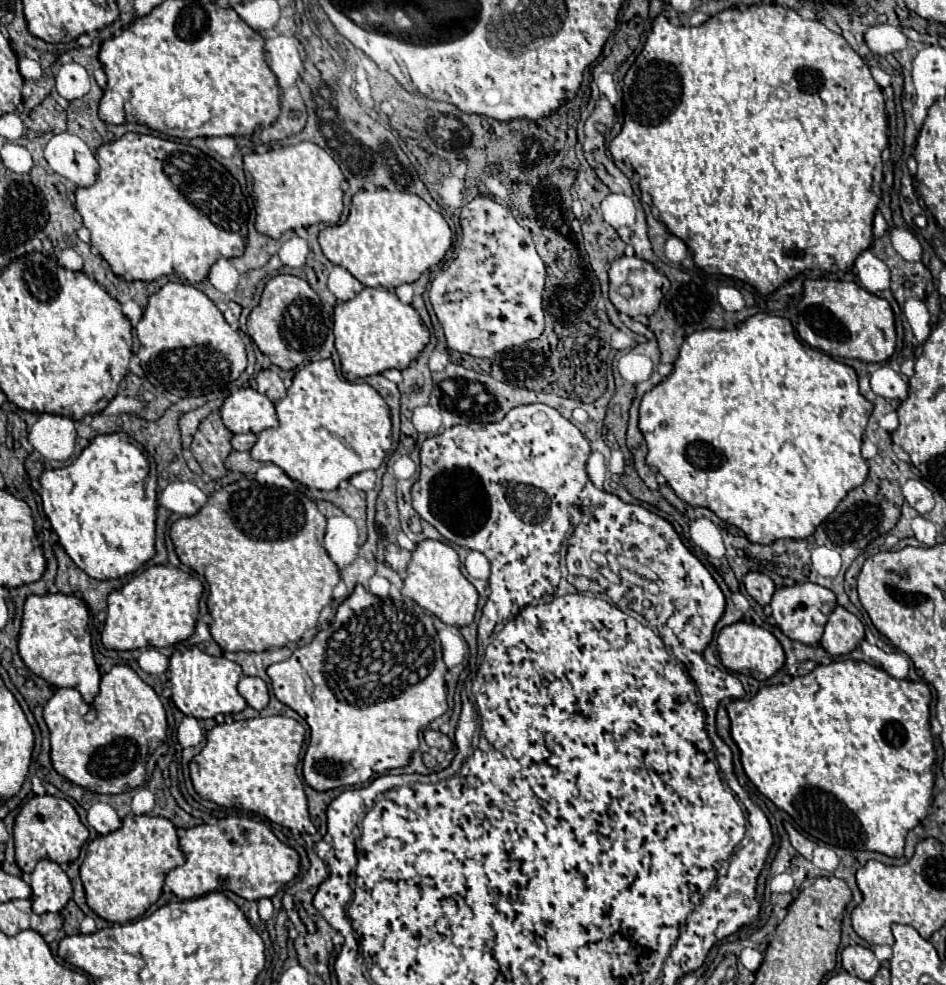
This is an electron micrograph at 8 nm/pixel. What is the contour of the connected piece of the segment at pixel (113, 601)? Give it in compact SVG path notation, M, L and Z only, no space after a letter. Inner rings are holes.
M152 566L134 576L124 588L114 590L108 598L108 618L102 632L106 650L136 650L136 648L164 648L184 642L192 636L198 604L204 594L202 582L174 566Z

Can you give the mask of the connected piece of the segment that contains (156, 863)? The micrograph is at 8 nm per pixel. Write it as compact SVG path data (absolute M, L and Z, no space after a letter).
M128 814L122 828L98 836L86 848L80 878L88 906L108 922L130 922L140 918L162 894L166 874L184 864L186 858L178 844L176 828L166 818Z

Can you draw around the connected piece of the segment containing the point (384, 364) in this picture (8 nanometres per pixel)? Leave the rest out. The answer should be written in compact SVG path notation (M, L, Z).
M364 288L356 298L338 304L334 312L334 336L342 374L350 382L382 374L390 368L404 370L430 342L430 332L420 314L386 288Z

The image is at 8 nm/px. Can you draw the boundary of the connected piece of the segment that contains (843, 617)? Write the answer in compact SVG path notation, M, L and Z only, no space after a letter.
M836 606L836 610L830 614L826 624L820 642L822 648L832 656L844 656L852 652L862 640L864 640L862 622L842 606Z

